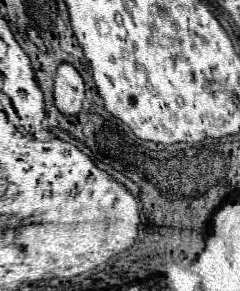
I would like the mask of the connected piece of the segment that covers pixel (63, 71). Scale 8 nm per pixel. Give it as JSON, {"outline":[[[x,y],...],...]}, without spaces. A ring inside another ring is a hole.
{"outline":[[[67,62],[57,68],[55,76],[55,106],[63,114],[79,114],[85,100],[85,86],[81,74]]]}

